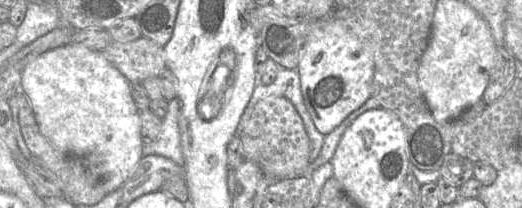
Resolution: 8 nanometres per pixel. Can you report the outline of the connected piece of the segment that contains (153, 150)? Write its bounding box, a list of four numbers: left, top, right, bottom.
[143,98,184,169]

